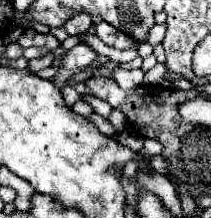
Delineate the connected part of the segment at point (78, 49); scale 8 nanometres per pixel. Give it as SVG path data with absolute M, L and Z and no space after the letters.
M77 43L73 49L69 49L63 57L61 57L61 67L67 71L81 71L87 65L91 65L95 61L97 53L91 47L85 47L83 43Z

